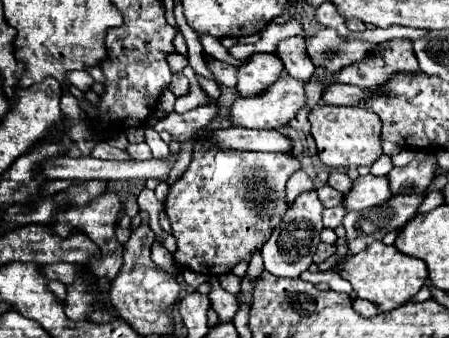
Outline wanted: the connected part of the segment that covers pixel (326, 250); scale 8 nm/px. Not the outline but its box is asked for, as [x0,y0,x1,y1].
[313,242,335,264]

